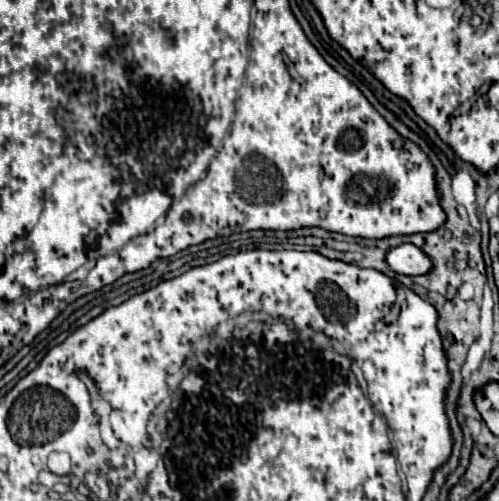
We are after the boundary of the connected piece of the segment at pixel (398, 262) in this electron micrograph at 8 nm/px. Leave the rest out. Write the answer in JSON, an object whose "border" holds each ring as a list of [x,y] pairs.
{"border":[[[400,244],[396,248],[390,248],[386,254],[386,264],[396,274],[404,276],[426,274],[432,268],[432,260],[412,244]]]}

